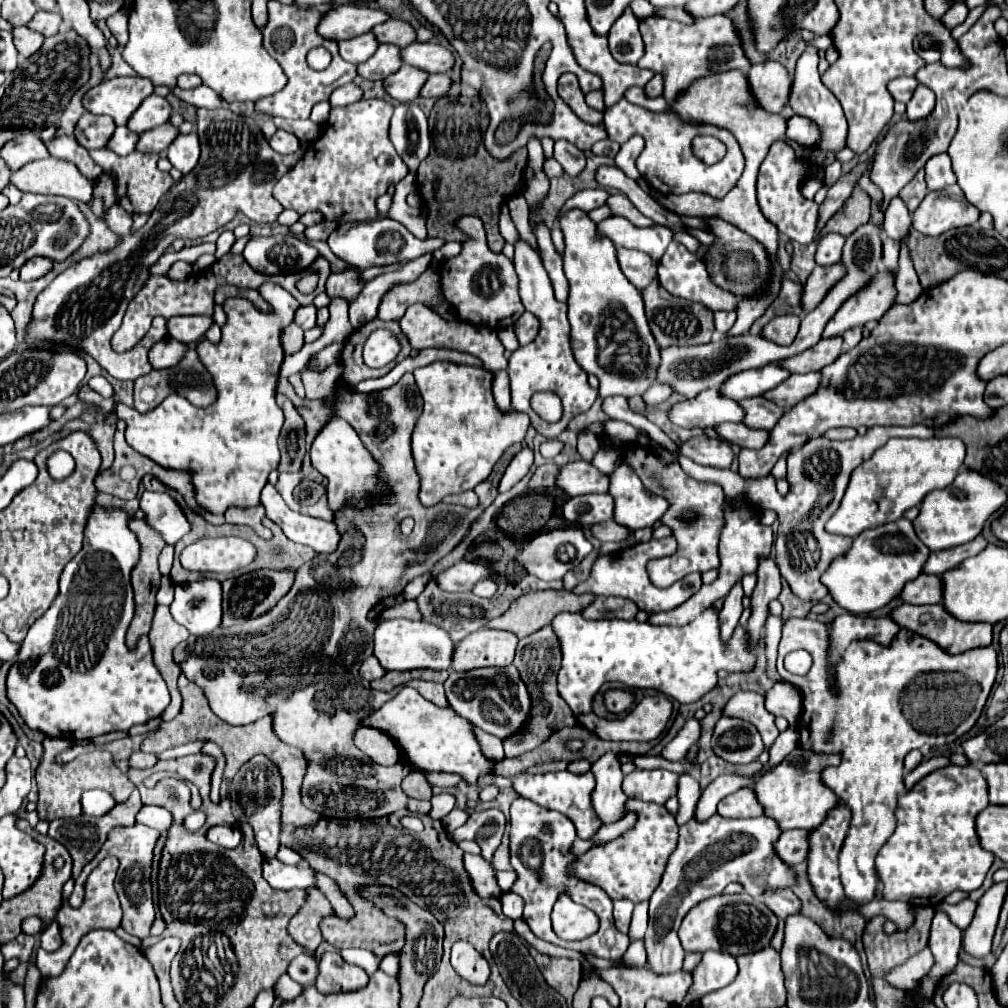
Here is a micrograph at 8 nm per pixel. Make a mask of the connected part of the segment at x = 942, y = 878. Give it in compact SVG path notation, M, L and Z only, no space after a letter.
M947 766L935 770L919 780L911 790L905 790L897 800L897 830L877 854L877 872L883 882L883 898L901 900L911 906L935 908L955 890L977 890L995 860L989 850L979 846L979 836L975 834L975 818L987 806L987 780L975 766Z

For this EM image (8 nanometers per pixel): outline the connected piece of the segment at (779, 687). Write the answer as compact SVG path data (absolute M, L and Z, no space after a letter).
M789 682L775 684L765 696L765 708L777 716L783 716L791 726L797 725L803 708L799 688L795 688Z

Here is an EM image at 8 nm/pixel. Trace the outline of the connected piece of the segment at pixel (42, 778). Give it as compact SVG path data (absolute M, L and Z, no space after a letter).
M45 738L43 740L43 758L37 766L37 786L39 786L39 802L37 802L37 812L41 820L55 820L55 818L75 818L81 816L81 794L91 788L101 788L107 790L117 802L125 802L129 794L135 790L135 784L123 774L111 760L111 754L107 750L91 750L67 764L55 762L55 756L67 748L71 748L73 742L63 738Z

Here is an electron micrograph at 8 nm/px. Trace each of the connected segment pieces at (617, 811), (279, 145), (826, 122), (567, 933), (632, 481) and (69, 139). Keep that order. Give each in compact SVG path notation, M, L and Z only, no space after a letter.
M607 752L593 764L593 774L597 778L597 786L593 790L593 806L599 814L599 818L609 824L619 818L623 818L623 808L627 802L627 796L621 790L623 772L619 754Z
M277 130L271 140L269 140L271 148L277 150L279 154L293 154L299 150L299 140L295 134L291 132L285 132L285 130Z
M807 46L807 50L801 54L801 58L797 60L797 70L793 74L793 86L791 86L791 98L789 98L789 106L799 114L799 116L807 116L813 122L817 122L821 126L823 138L821 138L821 150L843 150L847 146L847 120L843 114L841 104L837 102L837 98L833 98L833 94L823 86L821 78L819 78L819 50L815 46Z
M561 894L555 902L551 921L555 934L563 940L583 940L599 930L597 914L575 904L566 894Z
M625 462L609 476L609 494L615 500L615 520L631 530L653 526L669 510L667 498L651 494Z
M57 136L49 142L47 148L49 148L51 156L73 162L81 170L81 174L85 174L89 180L97 180L99 174L103 172L101 166L97 166L91 160L89 152L75 140L75 136Z

